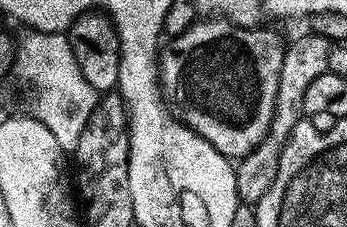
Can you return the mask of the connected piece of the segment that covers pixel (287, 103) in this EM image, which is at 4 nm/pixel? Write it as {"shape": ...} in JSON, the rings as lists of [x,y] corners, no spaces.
{"shape":[[[306,32],[302,38],[297,38],[294,42],[290,41],[286,45],[283,69],[279,72],[279,96],[275,100],[275,112],[269,125],[269,135],[235,166],[237,196],[242,203],[256,204],[265,195],[267,188],[271,188],[275,180],[275,172],[279,172],[279,156],[295,124],[302,121],[305,114],[303,100],[307,96],[307,88],[311,88],[313,81],[328,71],[330,49],[331,43],[327,39],[312,32]]]}

